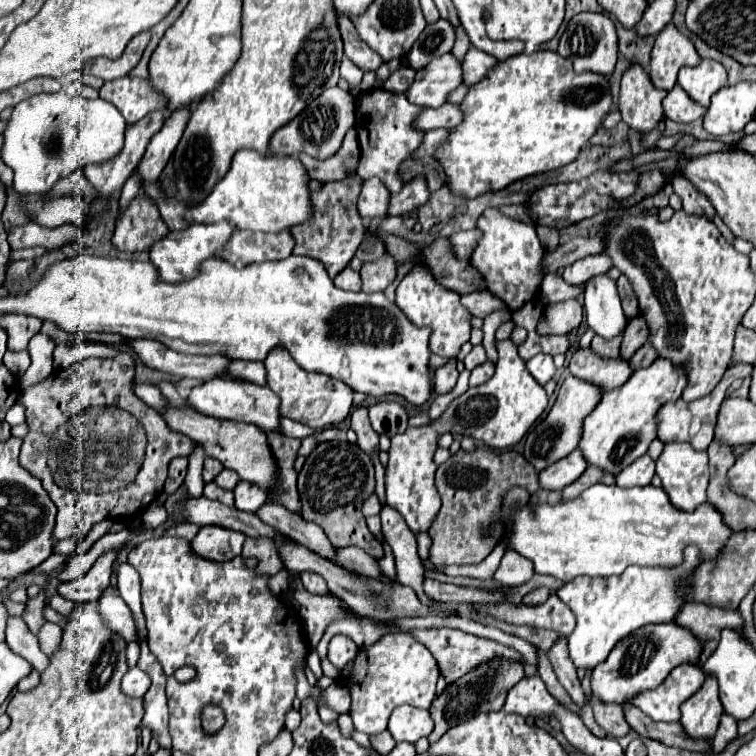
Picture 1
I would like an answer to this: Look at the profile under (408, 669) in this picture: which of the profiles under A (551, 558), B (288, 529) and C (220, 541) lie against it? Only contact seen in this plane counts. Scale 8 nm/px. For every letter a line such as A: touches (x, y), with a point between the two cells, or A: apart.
A: apart
B: apart
C: apart

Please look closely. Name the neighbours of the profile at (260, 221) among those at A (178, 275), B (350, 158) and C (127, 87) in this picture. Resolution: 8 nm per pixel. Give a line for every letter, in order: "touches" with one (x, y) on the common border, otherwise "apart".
A: touches (215, 222)
B: touches (304, 167)
C: apart

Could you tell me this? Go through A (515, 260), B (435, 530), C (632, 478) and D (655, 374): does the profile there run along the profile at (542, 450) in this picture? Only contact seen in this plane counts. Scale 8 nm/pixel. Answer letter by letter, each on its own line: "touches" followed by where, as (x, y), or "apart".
A: apart
B: touches (530, 463)
C: apart
D: touches (583, 420)

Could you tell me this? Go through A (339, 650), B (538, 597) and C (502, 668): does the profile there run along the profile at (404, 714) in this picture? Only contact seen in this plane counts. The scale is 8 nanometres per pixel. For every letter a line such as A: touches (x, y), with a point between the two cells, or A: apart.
A: apart
B: apart
C: touches (432, 720)

